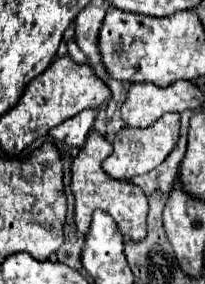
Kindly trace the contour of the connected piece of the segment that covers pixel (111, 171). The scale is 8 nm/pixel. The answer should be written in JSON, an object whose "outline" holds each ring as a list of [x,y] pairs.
{"outline":[[[164,114],[164,118],[160,118],[160,122],[154,122],[148,128],[128,128],[128,126],[122,128],[114,140],[112,154],[102,162],[104,172],[116,180],[130,180],[134,176],[150,172],[176,146],[178,128],[180,128],[180,114]]]}

